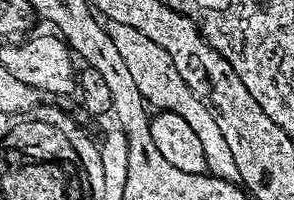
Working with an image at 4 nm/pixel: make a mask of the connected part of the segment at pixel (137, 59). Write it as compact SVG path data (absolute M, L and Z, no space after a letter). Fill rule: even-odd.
M110 20L106 29L145 101L151 107L154 105L156 106L154 108L165 108L182 116L190 128L194 128L194 132L197 132L198 138L203 141L204 154L208 160L213 163L218 162L219 177L235 179L237 177L236 165L224 145L224 137L221 134L219 119L216 118L215 111L202 100L196 106L197 111L192 110L193 87L179 75L172 63L172 57L156 41L150 40L144 33L130 25Z

